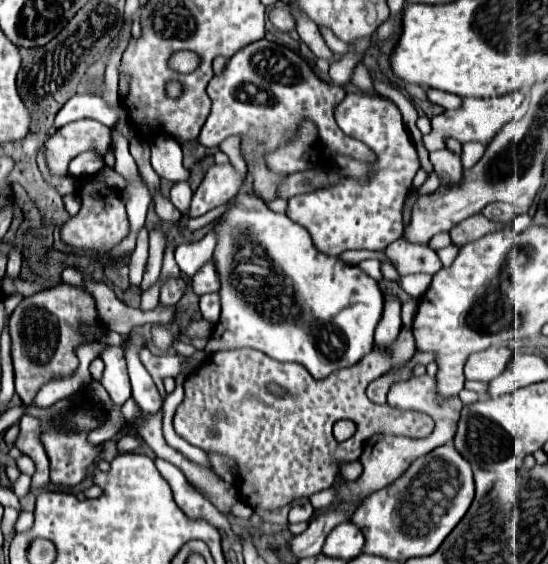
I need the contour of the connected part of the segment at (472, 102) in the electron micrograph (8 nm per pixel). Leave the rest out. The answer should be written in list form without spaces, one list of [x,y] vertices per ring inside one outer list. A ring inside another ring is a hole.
[[[508,93],[502,97],[490,97],[490,99],[478,99],[478,97],[466,97],[462,99],[462,107],[452,109],[452,111],[444,111],[442,115],[431,119],[432,130],[429,134],[422,138],[424,147],[428,152],[433,152],[446,147],[448,138],[458,139],[460,143],[468,143],[468,141],[480,141],[480,143],[490,143],[496,133],[514,119],[514,113],[520,109],[524,101],[522,93]]]

